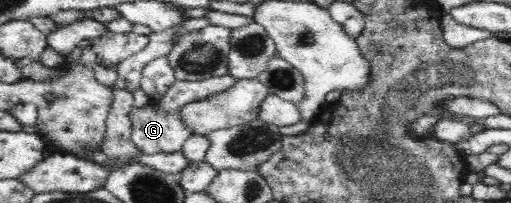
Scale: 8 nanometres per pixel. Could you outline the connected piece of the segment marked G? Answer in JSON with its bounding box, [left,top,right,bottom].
[129,101,193,155]

